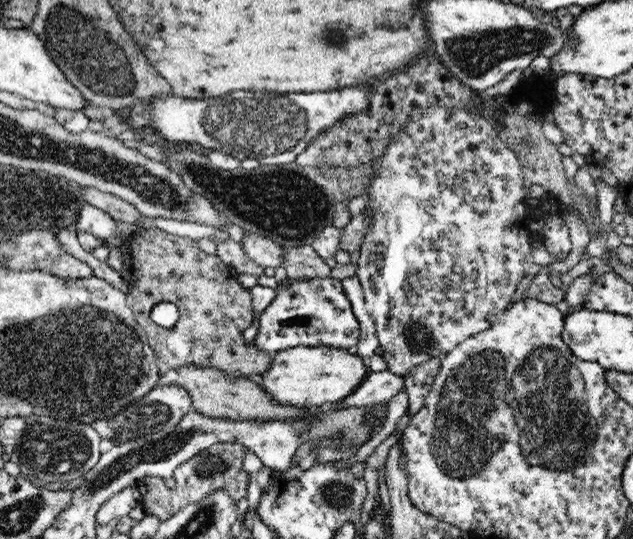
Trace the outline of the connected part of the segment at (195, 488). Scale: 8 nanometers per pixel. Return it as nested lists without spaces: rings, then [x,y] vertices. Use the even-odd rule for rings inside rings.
[[[217,443],[178,465],[170,480],[160,476],[145,478],[137,485],[137,488],[141,489],[140,507],[146,515],[154,515],[162,522],[189,503],[197,502],[204,496],[214,493],[216,489],[224,489],[237,503],[242,497],[246,497],[250,483],[249,474],[243,464],[245,449],[247,447],[240,443]]]

